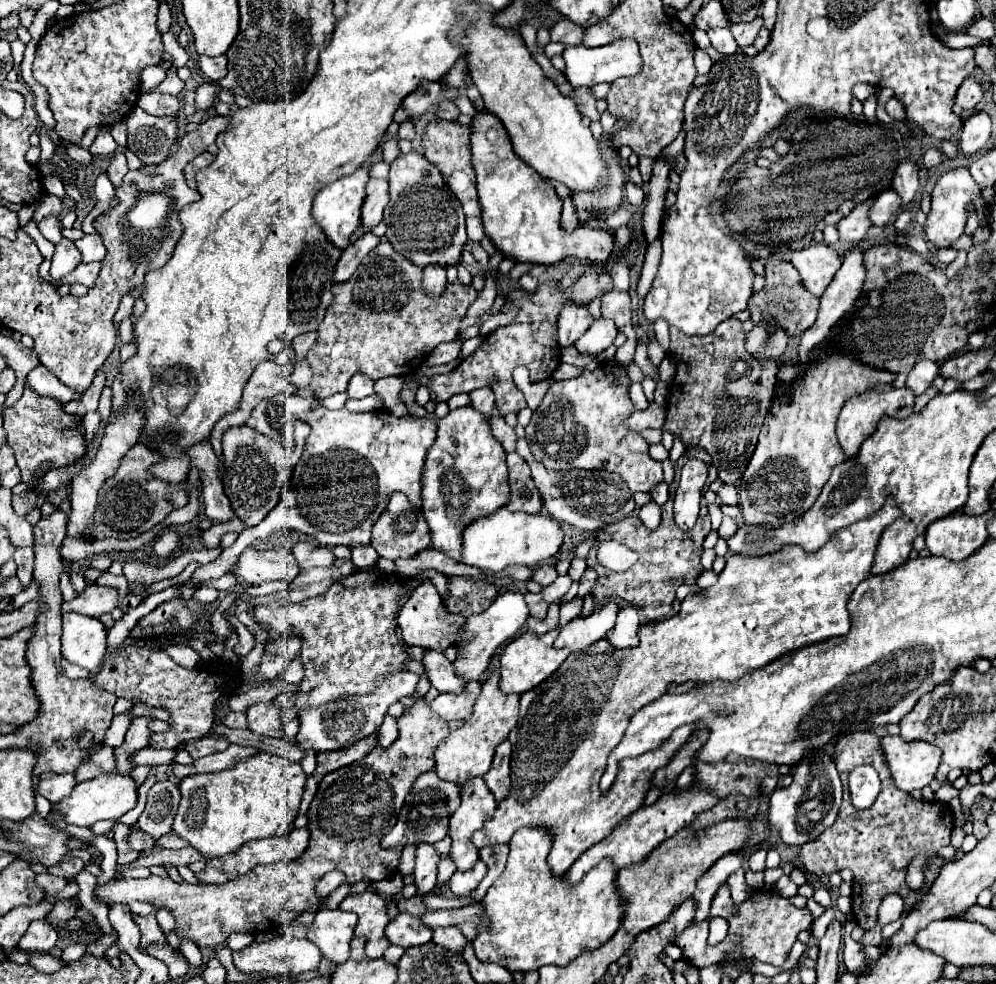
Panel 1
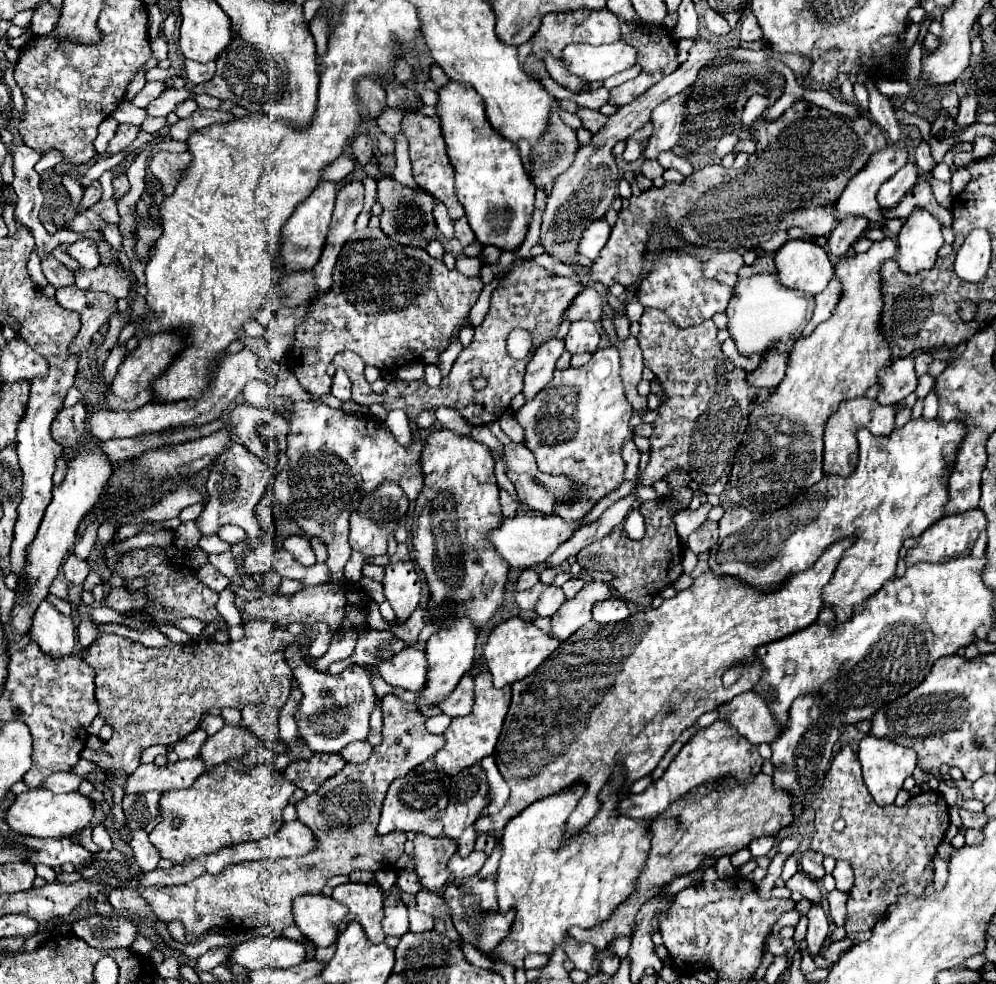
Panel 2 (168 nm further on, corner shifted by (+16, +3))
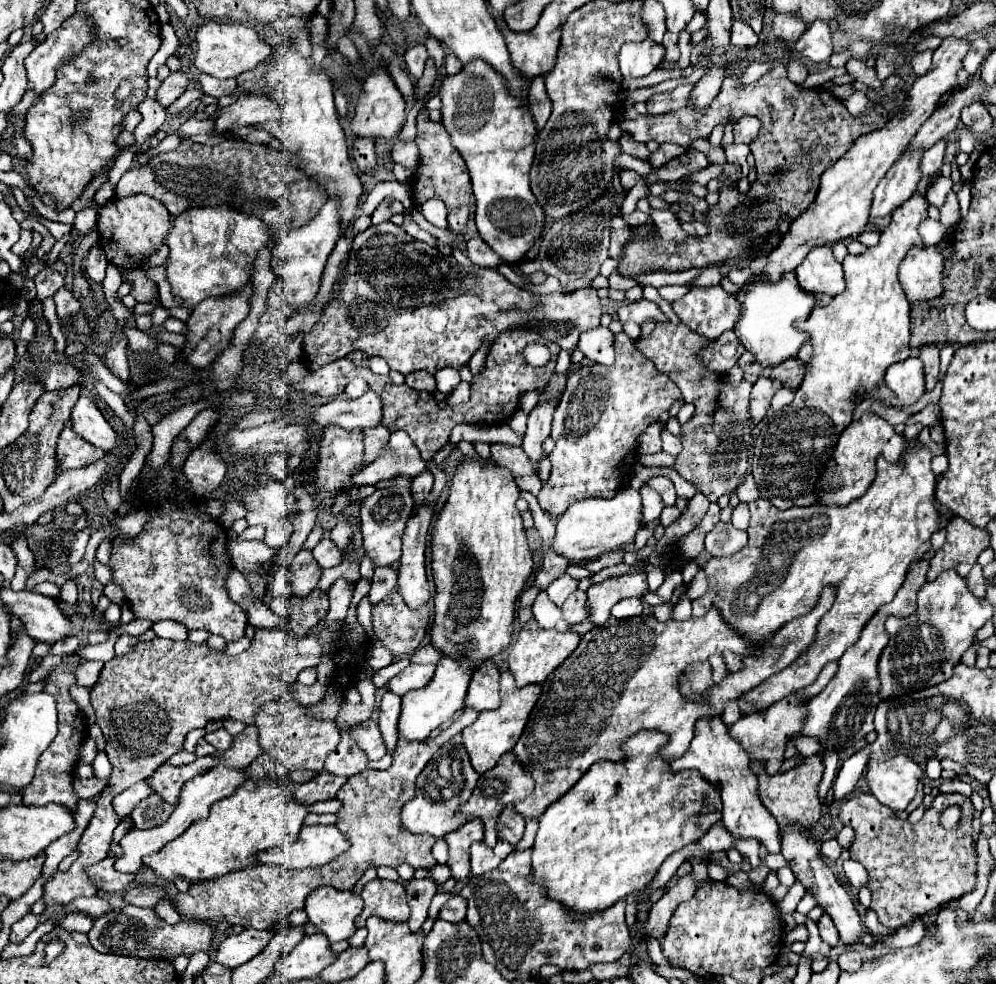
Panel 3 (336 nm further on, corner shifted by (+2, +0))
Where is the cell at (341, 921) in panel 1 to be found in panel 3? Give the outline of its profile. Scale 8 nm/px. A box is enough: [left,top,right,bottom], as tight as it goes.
[304,885,364,943]

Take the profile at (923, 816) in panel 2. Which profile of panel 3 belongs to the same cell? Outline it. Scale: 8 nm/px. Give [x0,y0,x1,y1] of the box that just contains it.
[840,791,976,929]

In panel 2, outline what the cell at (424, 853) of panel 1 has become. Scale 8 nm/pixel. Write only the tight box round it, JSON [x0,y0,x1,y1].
[414,834,456,890]

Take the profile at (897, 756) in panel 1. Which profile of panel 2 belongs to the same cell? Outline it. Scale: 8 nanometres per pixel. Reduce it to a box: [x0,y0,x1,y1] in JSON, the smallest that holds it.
[858,736,916,804]

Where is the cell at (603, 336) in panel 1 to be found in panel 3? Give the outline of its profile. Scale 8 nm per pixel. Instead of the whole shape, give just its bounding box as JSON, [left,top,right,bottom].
[578,327,614,363]

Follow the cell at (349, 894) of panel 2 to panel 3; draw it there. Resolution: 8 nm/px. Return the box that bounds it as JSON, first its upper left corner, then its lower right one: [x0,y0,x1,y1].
[356,879,410,927]

